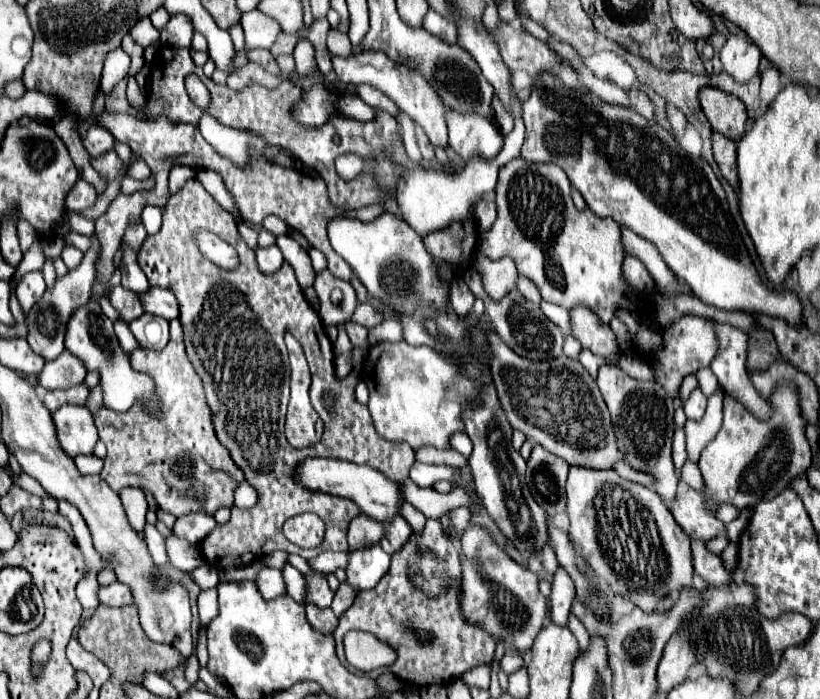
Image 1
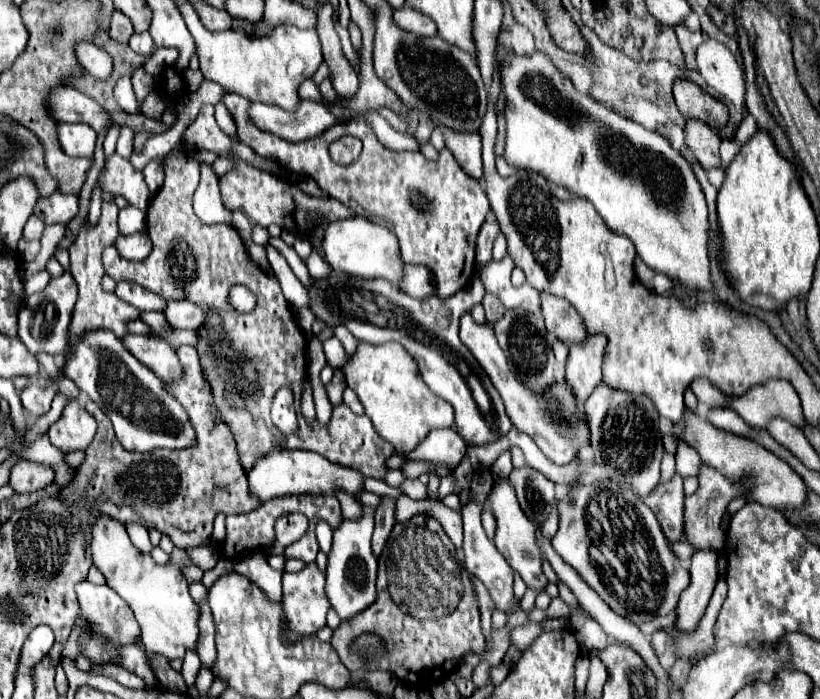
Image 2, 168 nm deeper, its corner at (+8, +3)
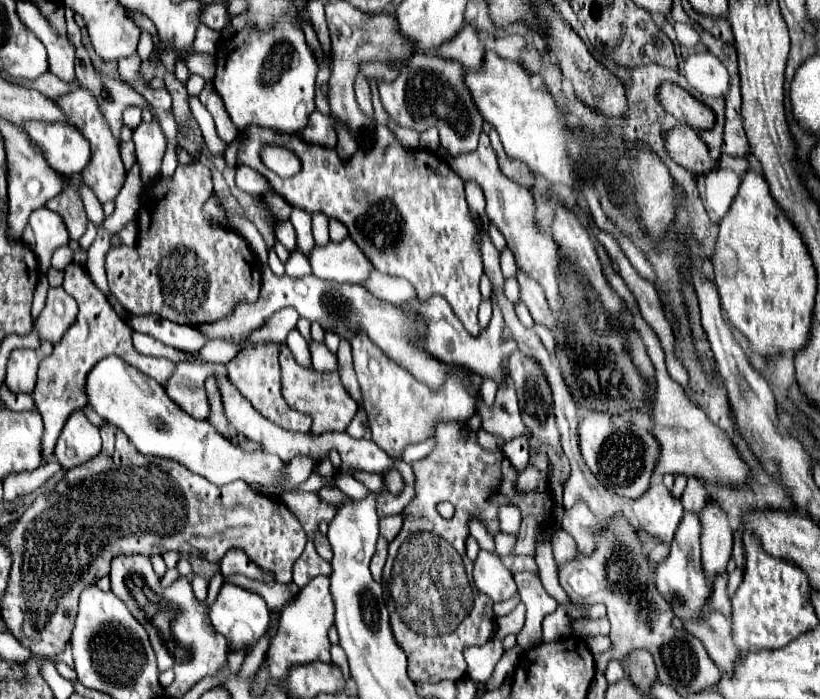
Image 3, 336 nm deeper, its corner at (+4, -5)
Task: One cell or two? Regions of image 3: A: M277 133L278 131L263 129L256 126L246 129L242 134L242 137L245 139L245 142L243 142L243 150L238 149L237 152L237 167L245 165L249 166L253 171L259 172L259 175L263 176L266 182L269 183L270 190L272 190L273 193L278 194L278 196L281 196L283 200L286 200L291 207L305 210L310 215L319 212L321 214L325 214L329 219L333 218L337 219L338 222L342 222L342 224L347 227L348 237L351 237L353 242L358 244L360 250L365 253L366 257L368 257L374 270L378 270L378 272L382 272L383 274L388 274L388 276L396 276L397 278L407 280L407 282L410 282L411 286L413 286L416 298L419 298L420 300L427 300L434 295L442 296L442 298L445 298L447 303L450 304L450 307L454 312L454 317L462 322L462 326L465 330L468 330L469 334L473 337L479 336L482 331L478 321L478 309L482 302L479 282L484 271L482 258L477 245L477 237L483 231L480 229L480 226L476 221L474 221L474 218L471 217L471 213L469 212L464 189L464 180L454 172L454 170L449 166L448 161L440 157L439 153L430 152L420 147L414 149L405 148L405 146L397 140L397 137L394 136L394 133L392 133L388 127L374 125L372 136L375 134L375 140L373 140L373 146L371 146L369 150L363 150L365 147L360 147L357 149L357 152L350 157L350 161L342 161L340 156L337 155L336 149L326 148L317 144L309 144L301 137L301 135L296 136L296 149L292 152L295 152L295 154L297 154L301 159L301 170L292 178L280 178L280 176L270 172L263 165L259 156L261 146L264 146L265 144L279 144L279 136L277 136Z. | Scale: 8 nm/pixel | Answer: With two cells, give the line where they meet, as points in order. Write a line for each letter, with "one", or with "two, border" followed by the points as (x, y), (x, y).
A: one

